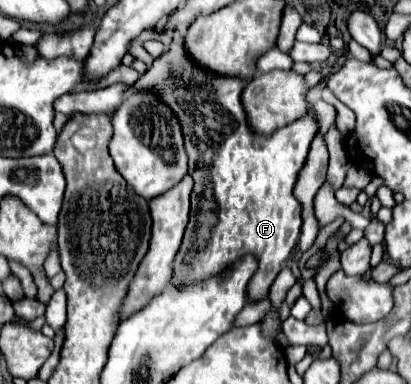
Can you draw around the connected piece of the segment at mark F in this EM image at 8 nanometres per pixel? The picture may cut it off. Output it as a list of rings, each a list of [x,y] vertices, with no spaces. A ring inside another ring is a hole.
[[[178,32],[172,38],[170,48],[154,58],[152,66],[130,86],[132,92],[148,92],[158,96],[178,118],[182,134],[184,134],[184,148],[188,152],[188,174],[194,180],[192,188],[192,210],[190,222],[176,256],[174,276],[180,280],[196,280],[196,276],[212,276],[212,272],[220,272],[226,268],[236,256],[256,252],[260,260],[260,270],[252,276],[252,284],[248,284],[248,296],[252,300],[260,300],[268,294],[268,286],[274,282],[278,272],[282,270],[286,258],[294,250],[300,226],[302,226],[302,204],[294,196],[294,184],[298,174],[306,162],[308,148],[312,138],[318,132],[318,120],[314,112],[294,120],[286,128],[274,130],[270,136],[258,134],[250,128],[246,110],[242,106],[242,92],[248,80],[238,76],[222,76],[216,72],[206,70],[200,66],[186,50],[184,36]]]

